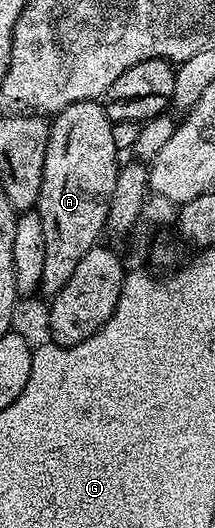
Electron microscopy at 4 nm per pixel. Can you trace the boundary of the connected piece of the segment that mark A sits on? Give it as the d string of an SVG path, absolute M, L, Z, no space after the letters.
M100 99L75 102L52 117L49 126L49 141L47 142L47 158L43 162L43 186L39 190L39 202L35 209L39 214L39 218L43 218L45 253L43 254L43 278L41 279L40 291L42 293L46 292L46 297L52 298L56 296L59 290L63 290L63 286L67 286L67 281L70 280L71 274L75 274L75 266L79 266L79 261L83 259L83 254L87 254L87 250L94 248L98 241L100 241L97 239L100 238L101 232L104 233L106 231L105 223L107 222L107 214L109 213L111 190L115 190L115 178L117 177L119 167L119 153L115 146L115 137L111 135L113 125L114 122L111 118L107 118L107 110Z

